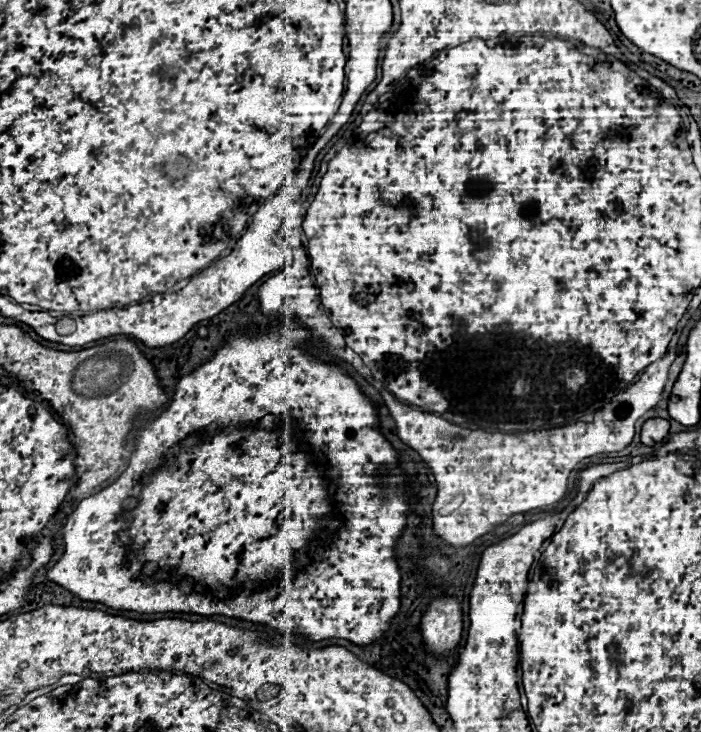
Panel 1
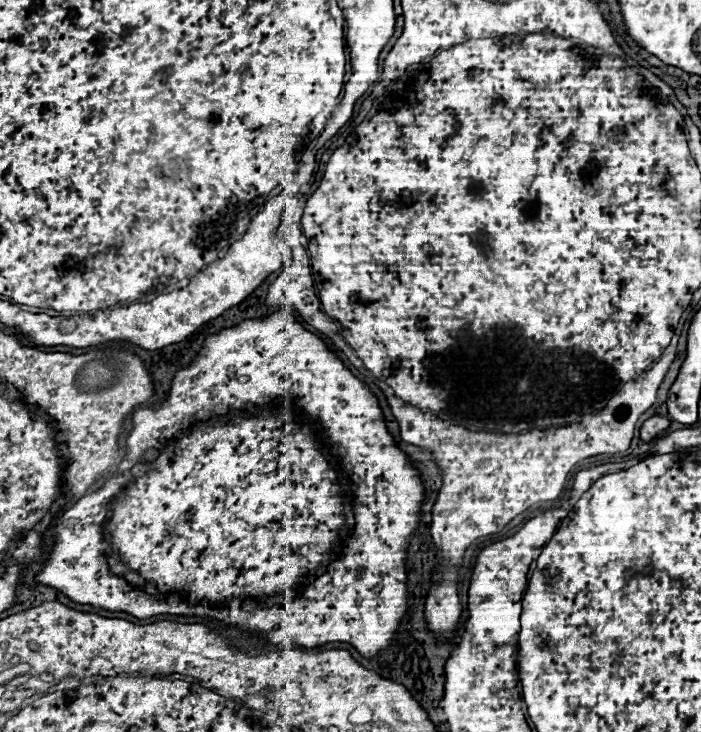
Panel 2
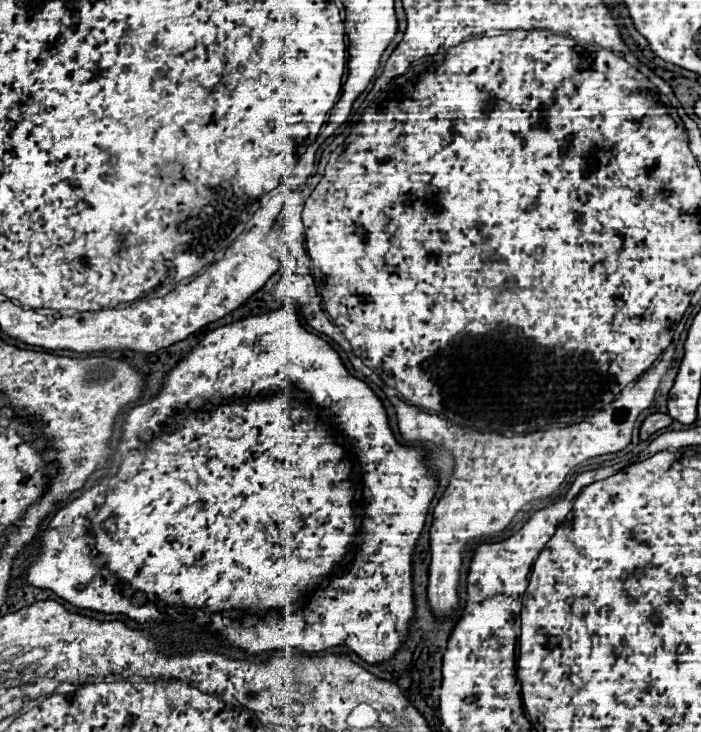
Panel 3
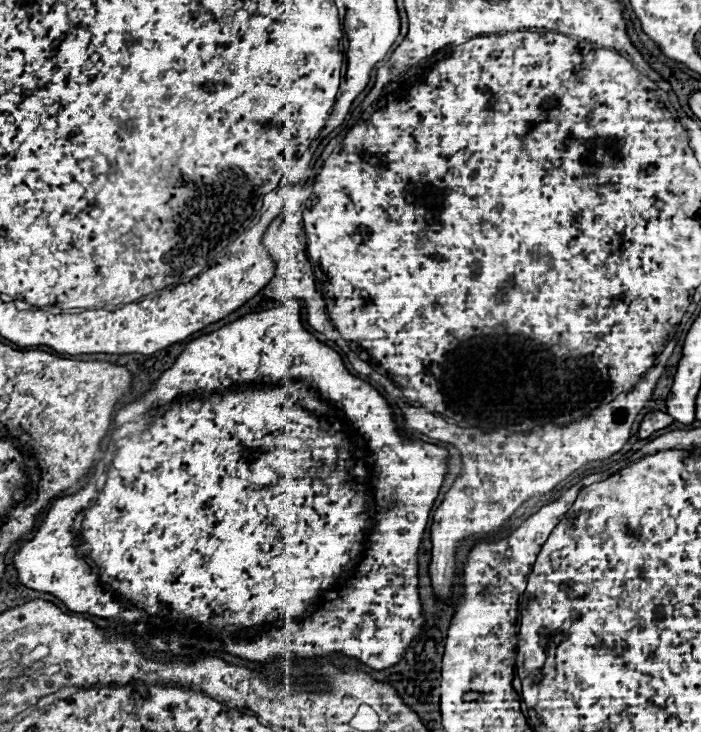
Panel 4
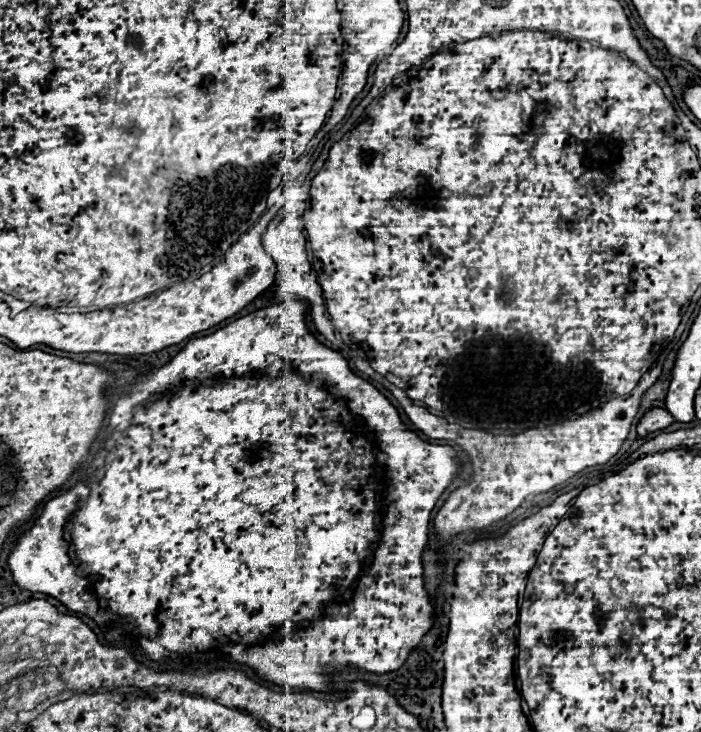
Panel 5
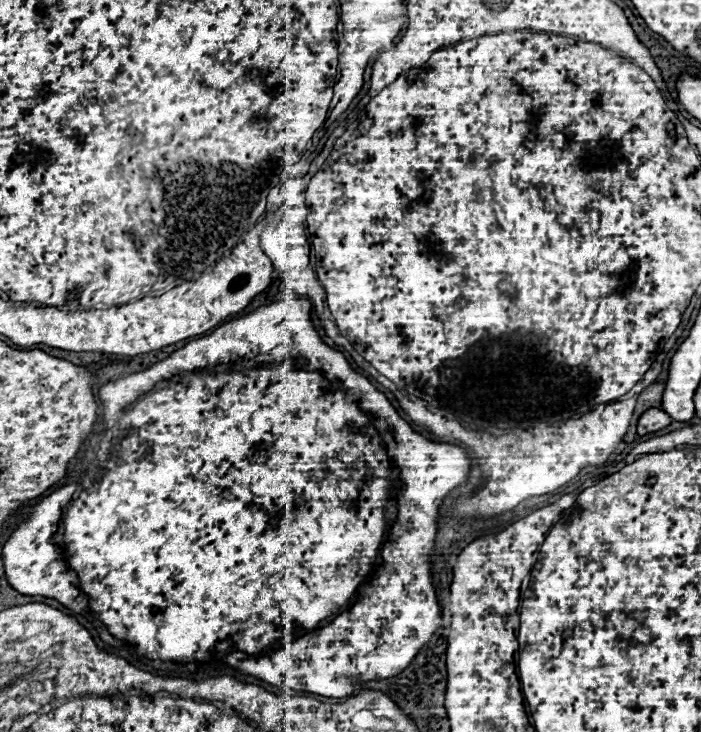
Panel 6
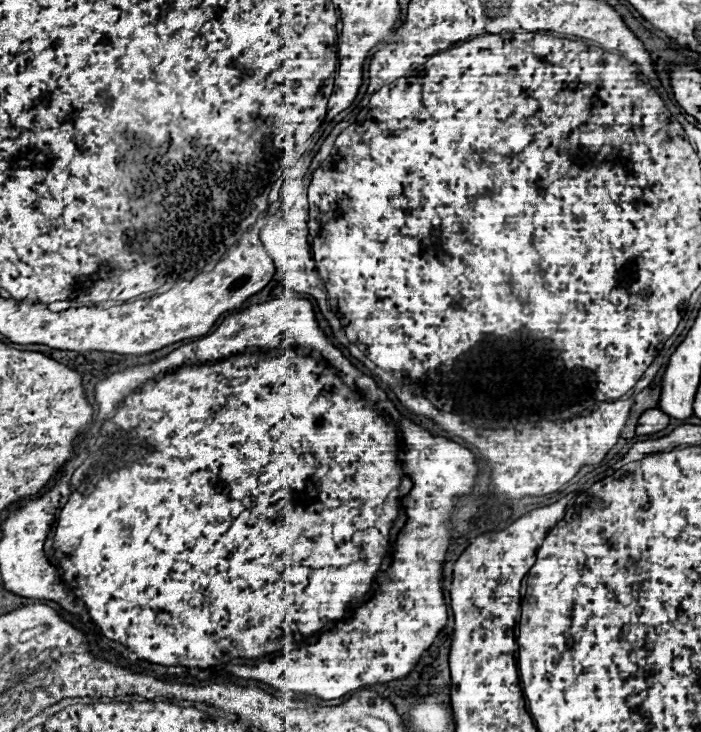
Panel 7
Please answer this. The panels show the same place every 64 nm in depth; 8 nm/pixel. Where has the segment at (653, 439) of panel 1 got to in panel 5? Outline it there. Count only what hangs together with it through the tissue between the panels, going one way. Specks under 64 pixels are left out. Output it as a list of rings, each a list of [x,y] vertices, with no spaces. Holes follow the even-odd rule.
[[[652,408],[638,422],[638,436],[646,436],[650,432],[662,430],[662,428],[670,426],[672,422],[674,422],[674,418],[664,408]]]

